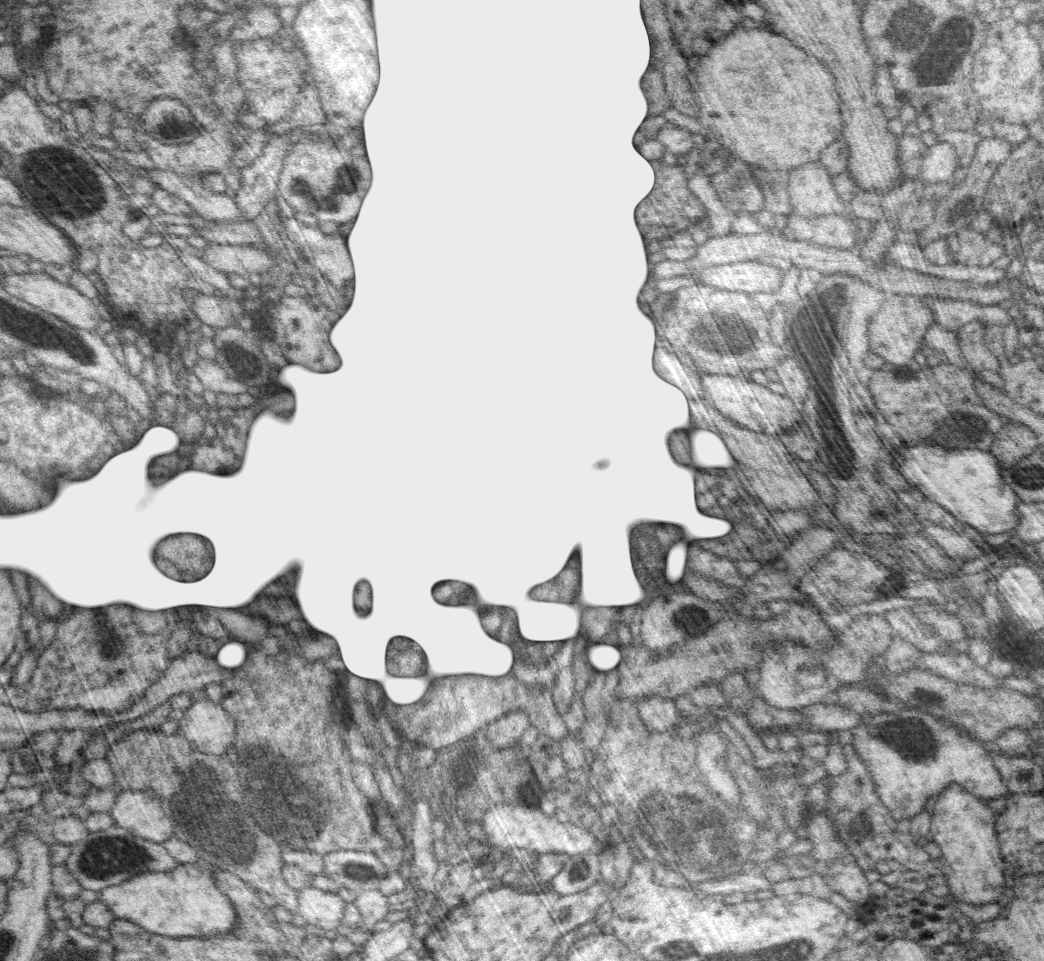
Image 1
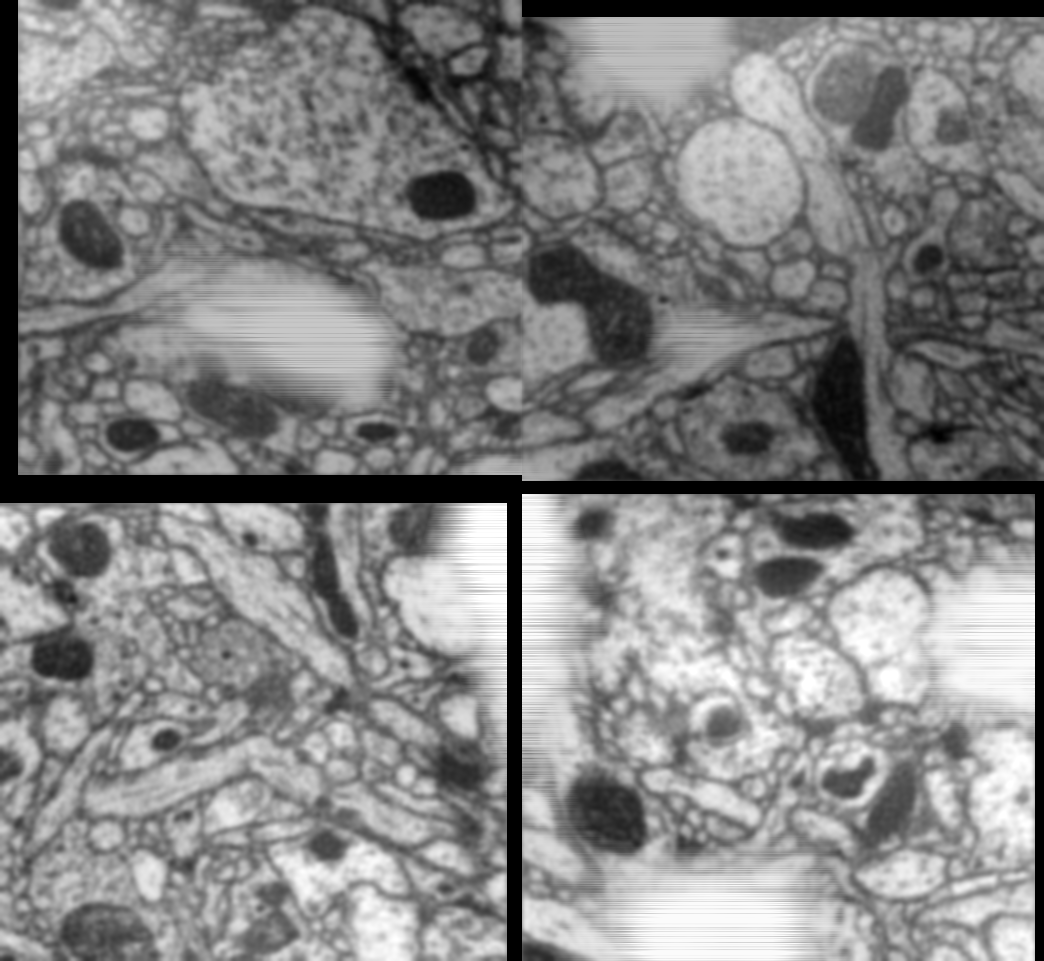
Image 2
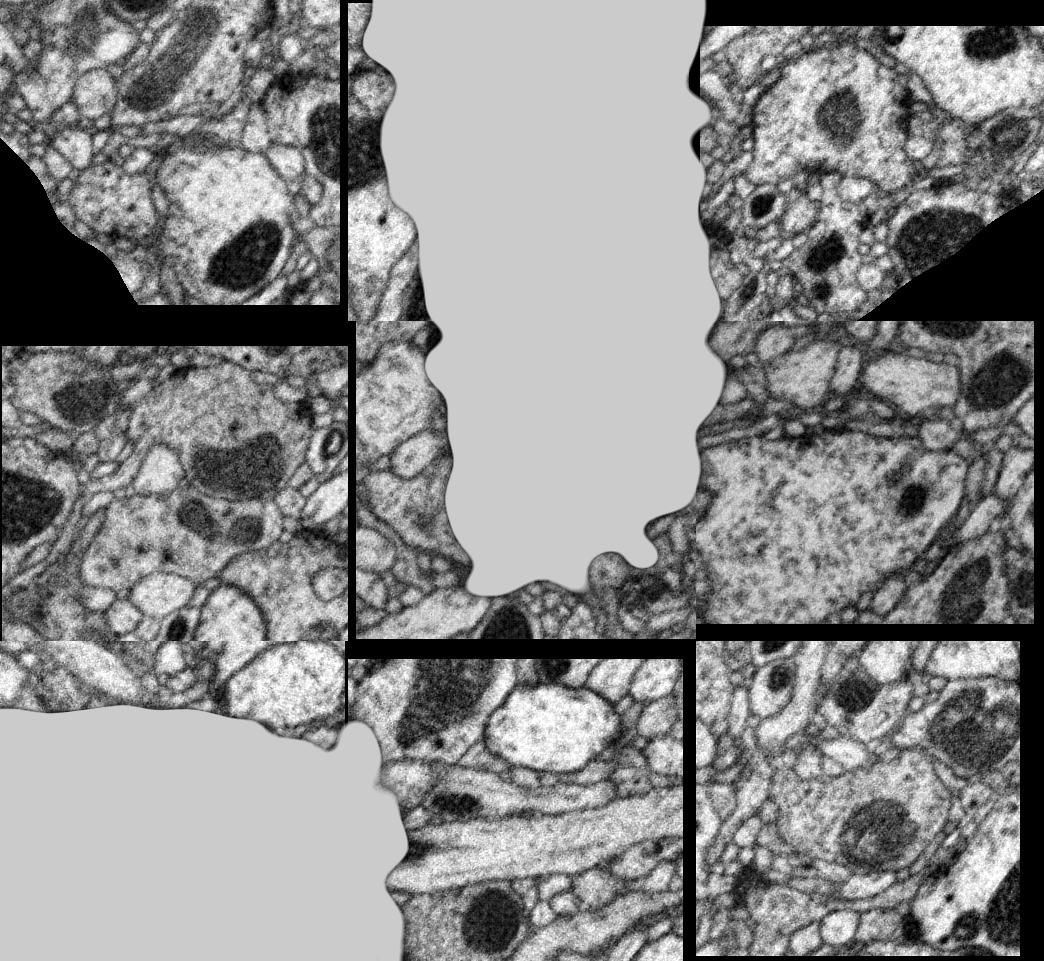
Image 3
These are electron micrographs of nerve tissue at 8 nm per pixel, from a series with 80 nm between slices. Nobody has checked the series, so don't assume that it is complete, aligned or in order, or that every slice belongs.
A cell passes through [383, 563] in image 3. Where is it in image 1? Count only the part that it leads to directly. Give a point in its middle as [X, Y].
[3, 190]

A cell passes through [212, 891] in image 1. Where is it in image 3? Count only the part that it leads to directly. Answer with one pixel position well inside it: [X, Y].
[233, 636]

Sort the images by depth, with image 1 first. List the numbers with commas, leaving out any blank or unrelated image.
1, 2, 3

